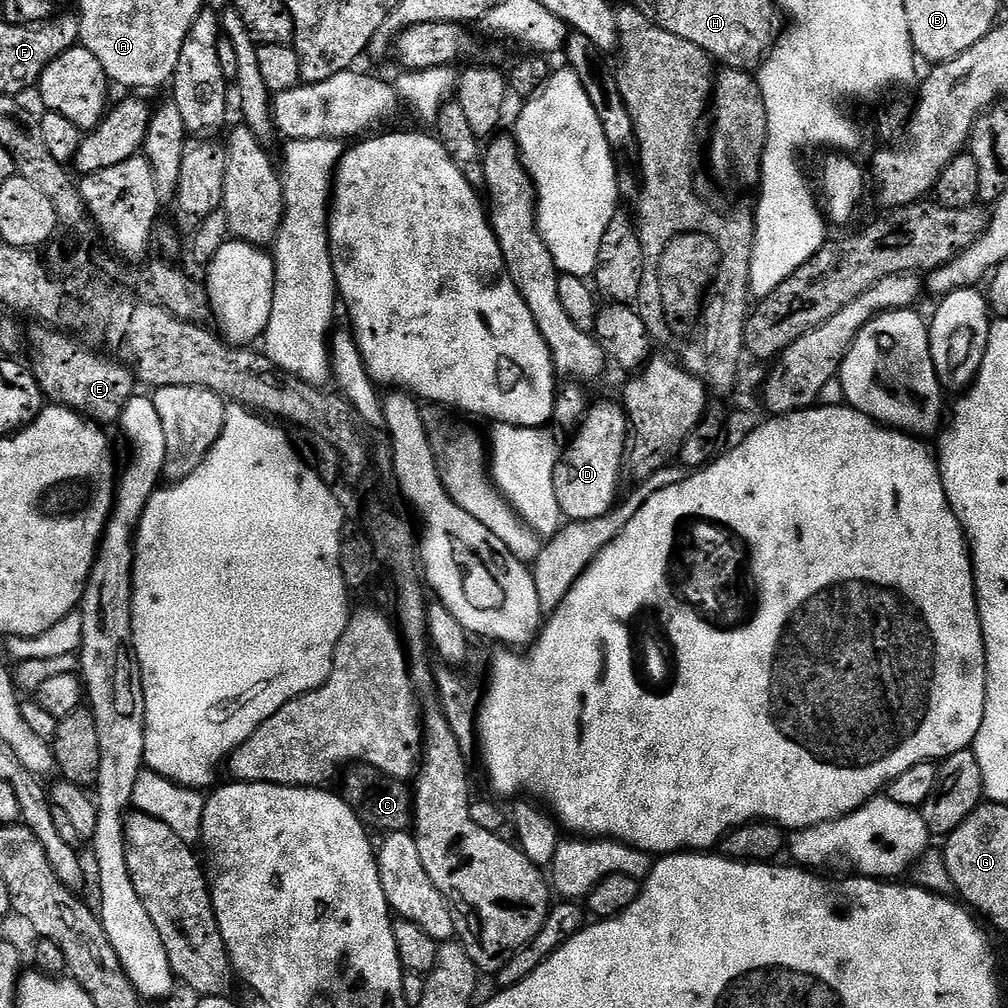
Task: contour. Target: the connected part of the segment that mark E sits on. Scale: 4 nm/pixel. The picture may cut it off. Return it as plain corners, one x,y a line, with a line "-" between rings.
36,326
32,332
32,360
30,367
36,373
36,381
49,401
59,401
63,407
79,412
81,416
100,426
108,426
111,422
119,421
126,402
134,395
134,372
131,367
125,366
91,347
85,346
79,339
71,340
71,335
60,330
49,330
44,326

